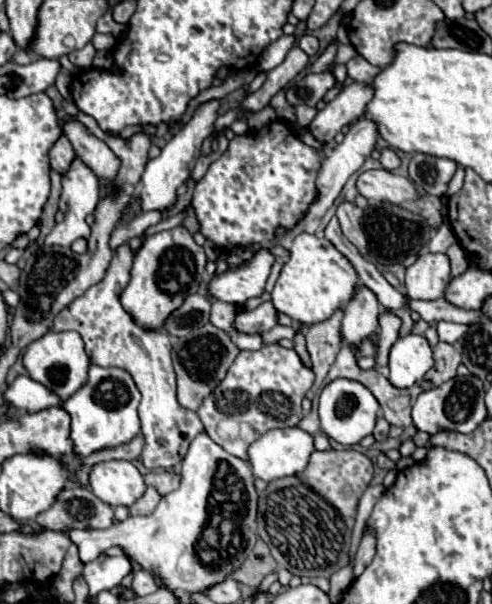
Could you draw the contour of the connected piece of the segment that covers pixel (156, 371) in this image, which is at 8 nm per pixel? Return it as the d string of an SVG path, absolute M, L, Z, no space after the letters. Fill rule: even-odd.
M128 243L112 251L112 261L104 279L92 285L82 297L68 305L56 319L54 331L76 331L82 335L90 363L100 367L122 367L126 369L136 387L142 393L138 407L144 435L144 449L140 461L146 469L172 469L178 461L184 459L192 439L204 429L200 417L194 411L184 409L176 399L176 375L172 371L170 359L170 337L164 331L144 331L120 303L120 293L128 285L130 269L134 261L134 251Z

